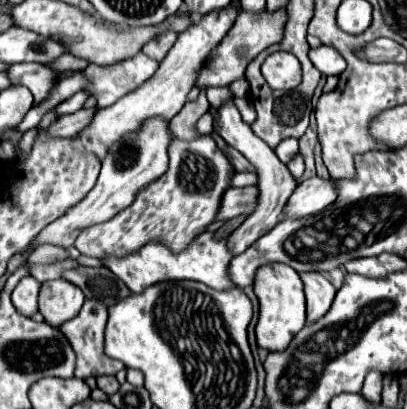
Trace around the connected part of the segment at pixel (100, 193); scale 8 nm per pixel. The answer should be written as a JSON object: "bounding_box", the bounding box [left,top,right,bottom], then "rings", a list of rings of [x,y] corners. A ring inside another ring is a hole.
{"bounding_box":[30,119,174,249],"rings":[[[148,119],[144,129],[132,131],[132,135],[124,135],[124,139],[118,139],[108,149],[108,155],[102,161],[102,171],[96,181],[96,185],[90,189],[90,193],[76,203],[72,209],[68,209],[60,219],[46,225],[38,235],[36,241],[30,243],[30,247],[38,245],[56,245],[62,249],[68,249],[74,245],[78,233],[86,227],[104,223],[106,219],[112,219],[116,213],[120,213],[124,207],[132,205],[136,195],[148,187],[148,183],[160,179],[160,175],[168,169],[168,145],[172,143],[174,135],[170,131],[168,119]]]}

